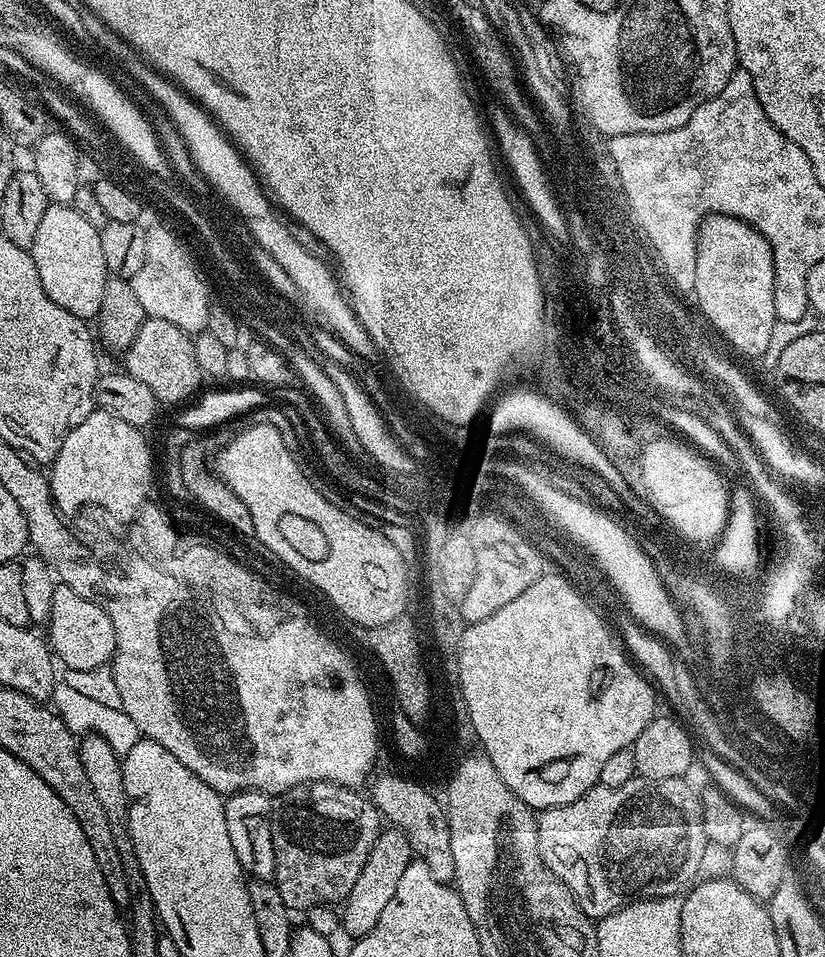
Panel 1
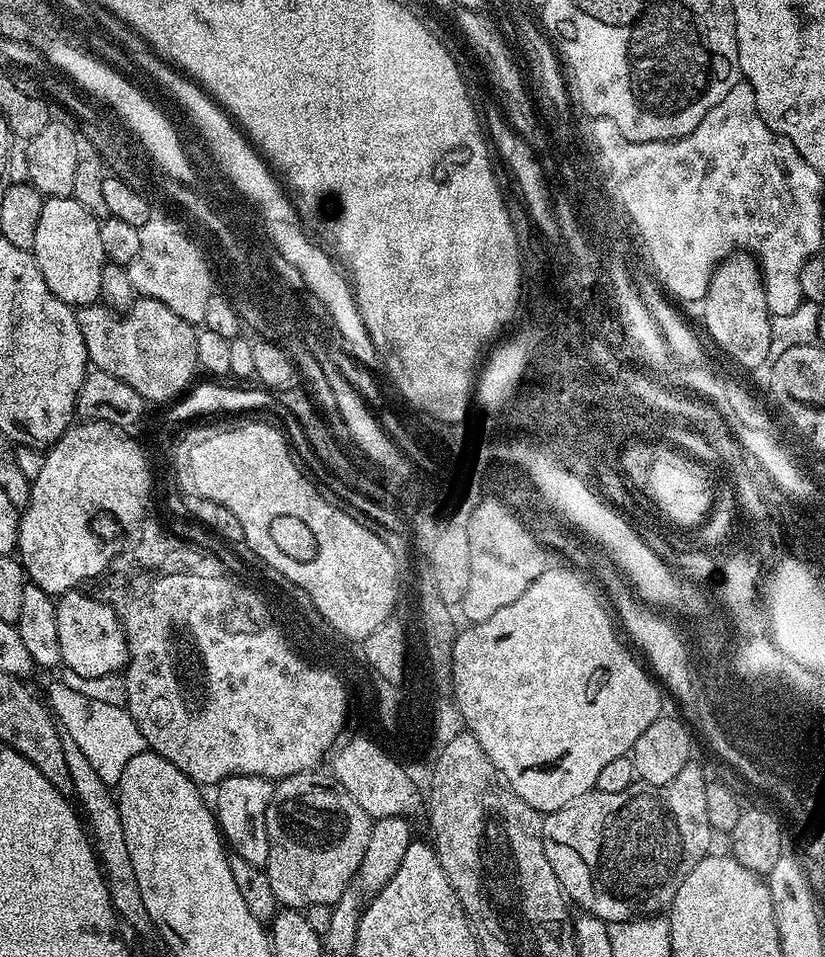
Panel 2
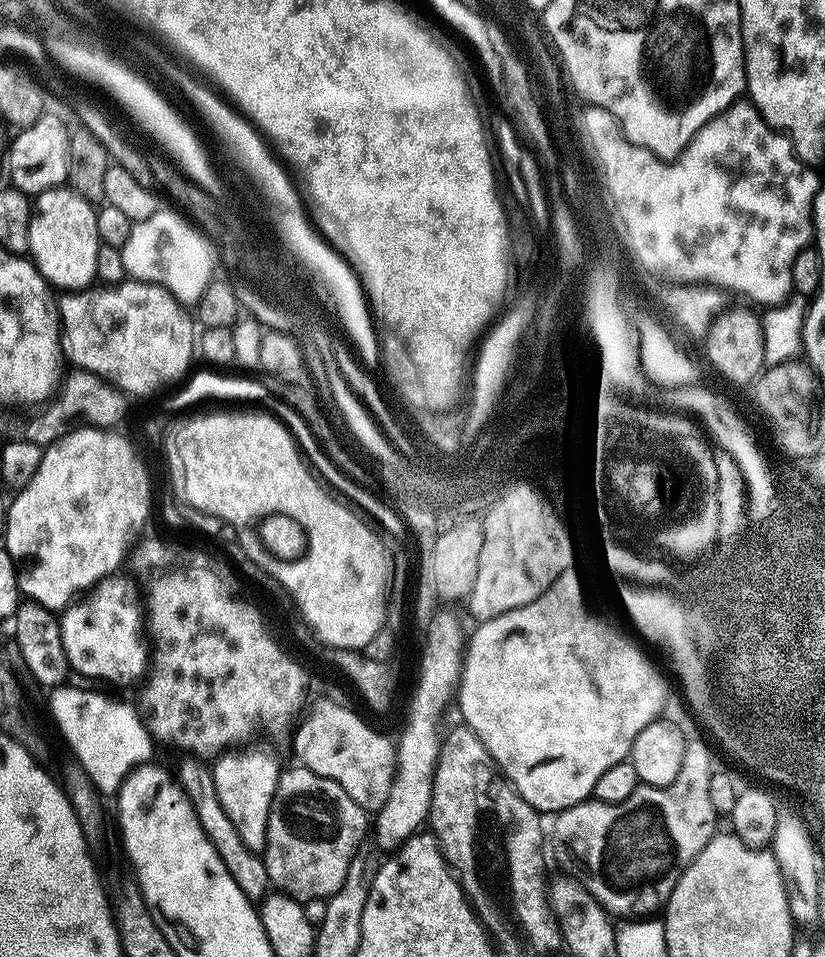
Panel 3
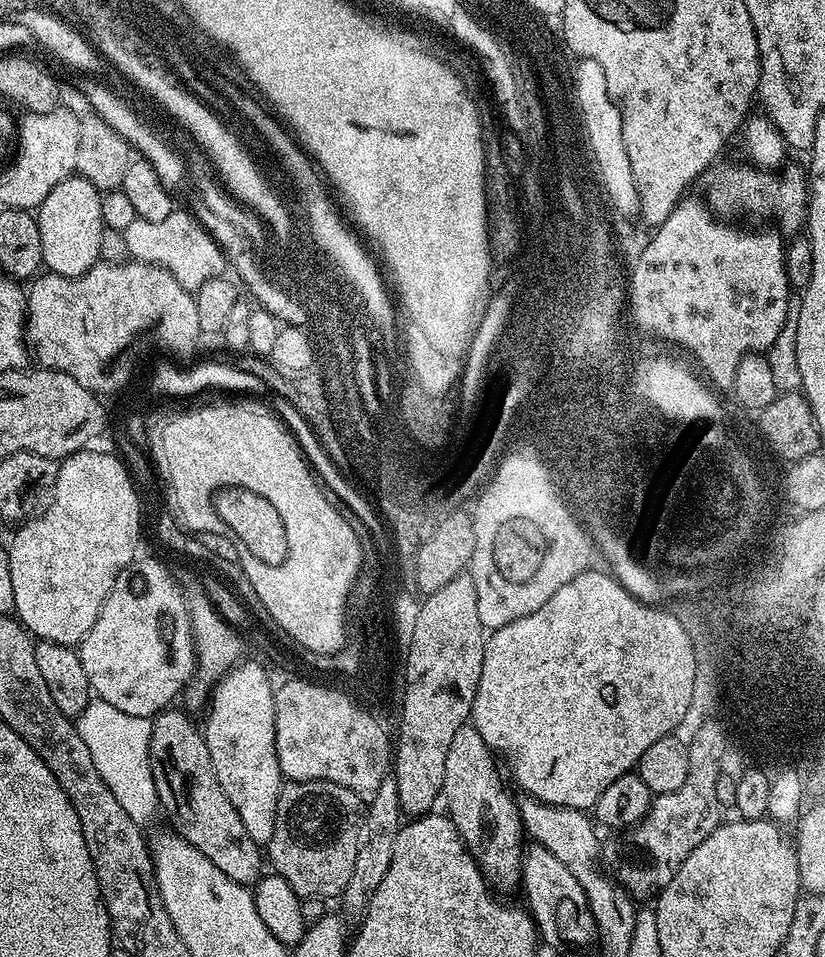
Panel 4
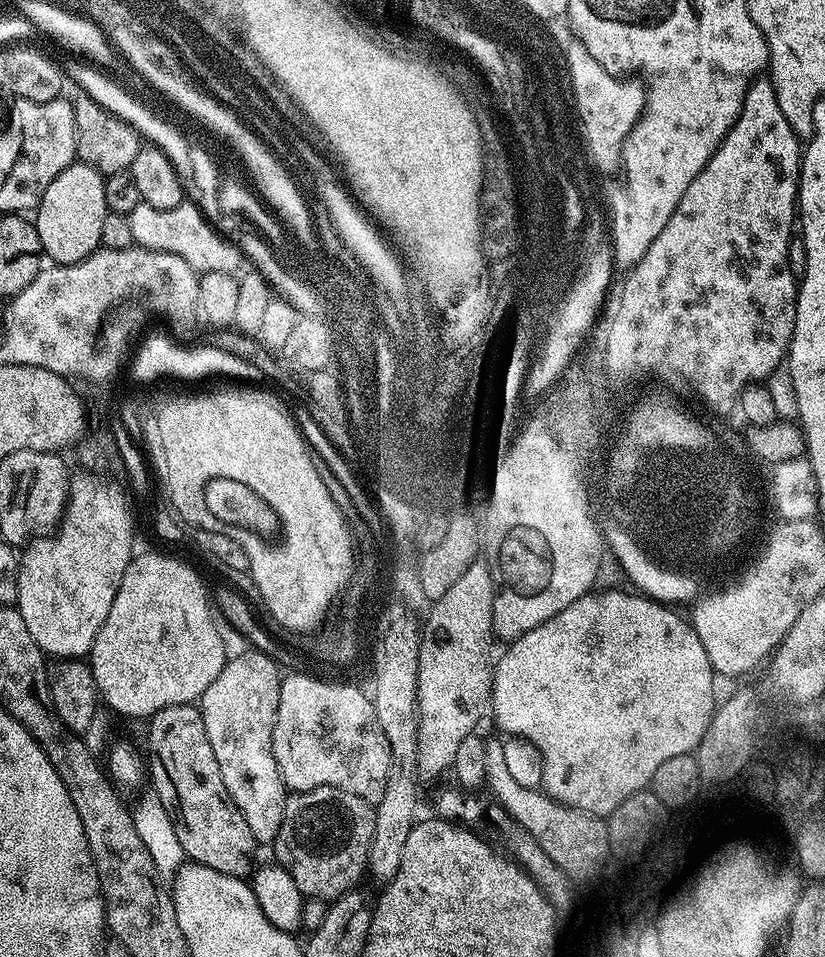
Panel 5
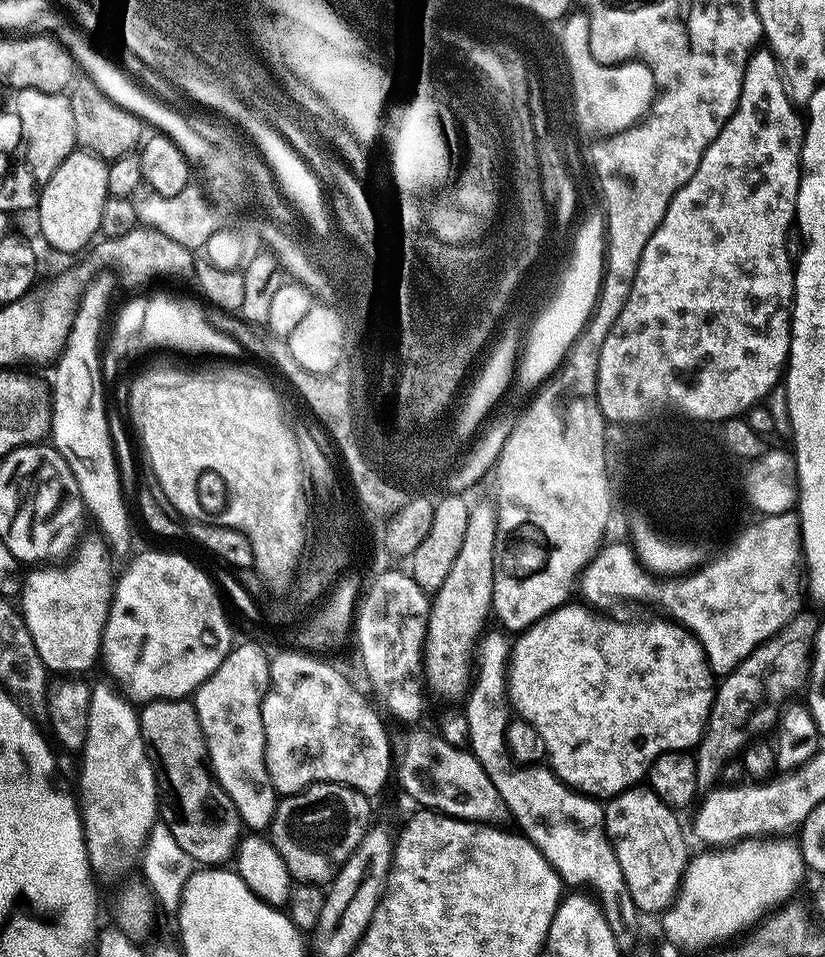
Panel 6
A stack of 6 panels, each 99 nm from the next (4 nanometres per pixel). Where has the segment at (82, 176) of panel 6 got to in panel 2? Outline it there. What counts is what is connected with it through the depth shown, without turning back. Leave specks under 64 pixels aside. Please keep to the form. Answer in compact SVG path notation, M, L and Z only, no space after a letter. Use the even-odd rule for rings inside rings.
M54 196L45 199L42 214L38 218L38 234L34 234L34 246L30 250L42 270L42 278L46 278L46 286L59 300L73 306L87 306L101 299L102 268L106 257L102 250L100 237L100 221L83 208L71 196Z

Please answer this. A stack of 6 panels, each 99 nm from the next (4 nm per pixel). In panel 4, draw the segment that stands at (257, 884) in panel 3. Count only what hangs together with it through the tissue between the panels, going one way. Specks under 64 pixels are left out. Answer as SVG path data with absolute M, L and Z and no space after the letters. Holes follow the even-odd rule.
M172 711L156 713L148 743L159 807L163 815L165 812L172 819L175 835L194 846L194 850L206 854L226 878L245 886L255 885L262 875L261 845L250 838L246 826L242 826L242 818L238 818L238 810L230 806L230 798L226 798L226 790L222 790L218 774L212 769L203 731L186 713Z

